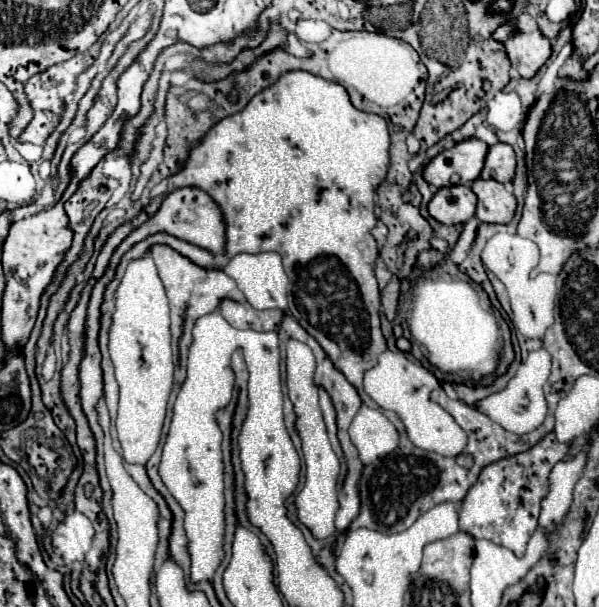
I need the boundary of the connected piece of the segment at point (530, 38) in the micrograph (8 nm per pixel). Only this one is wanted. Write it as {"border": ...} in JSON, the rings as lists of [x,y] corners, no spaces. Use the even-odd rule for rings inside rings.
{"border":[[[504,24],[494,32],[494,38],[504,42],[512,68],[520,74],[520,78],[532,78],[550,58],[550,42],[538,32],[520,34],[512,24]]]}

